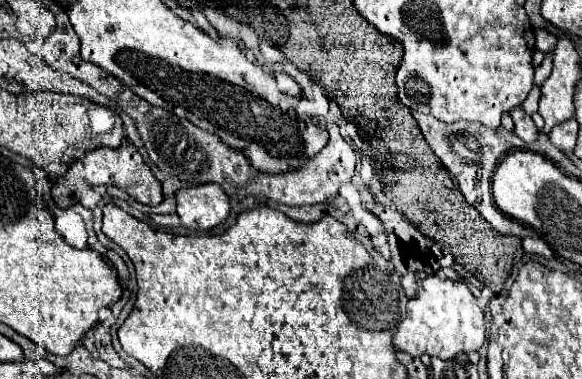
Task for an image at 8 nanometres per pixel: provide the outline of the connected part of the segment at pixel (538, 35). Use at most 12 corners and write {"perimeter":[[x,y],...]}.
{"perimeter":[[545,29],[535,31],[537,47],[543,55],[553,53],[557,37]]}

